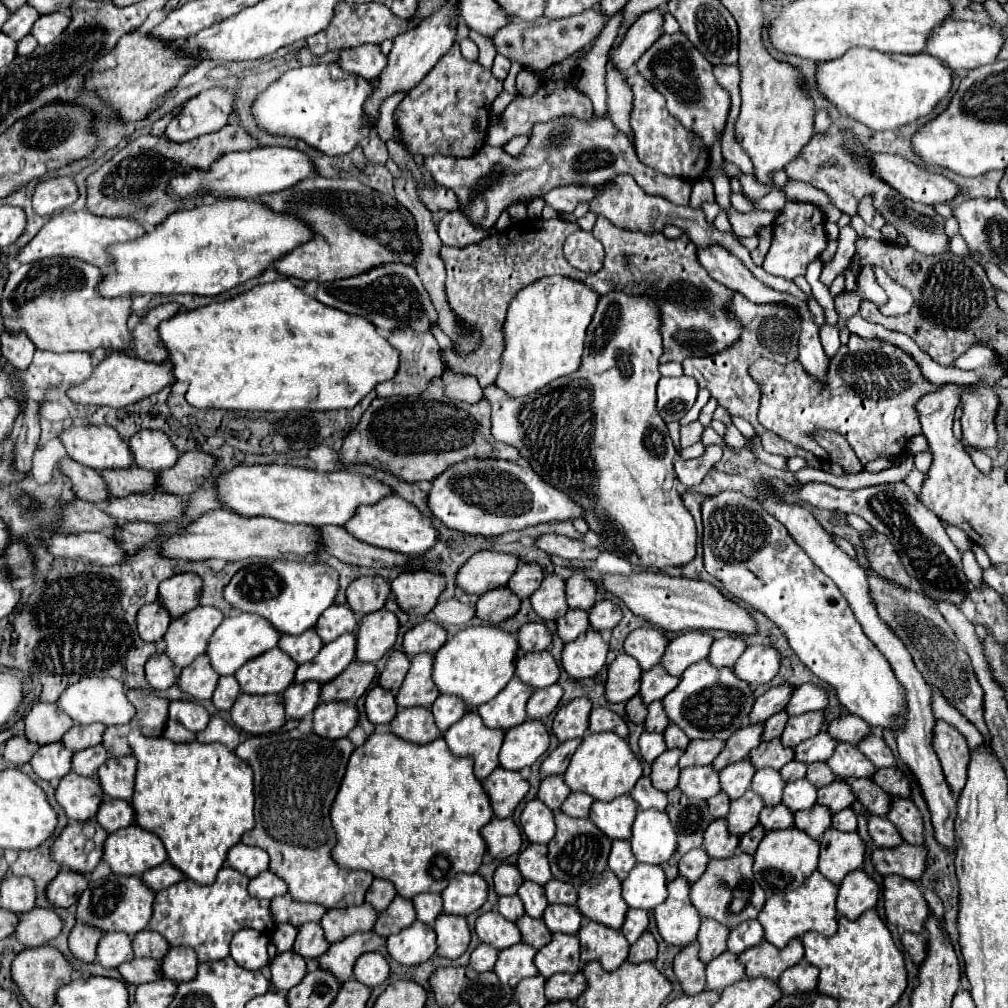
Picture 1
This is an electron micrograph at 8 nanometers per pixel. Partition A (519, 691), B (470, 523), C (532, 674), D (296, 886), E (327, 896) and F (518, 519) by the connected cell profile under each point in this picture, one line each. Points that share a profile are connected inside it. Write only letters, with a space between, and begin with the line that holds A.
A
B F
C
D E

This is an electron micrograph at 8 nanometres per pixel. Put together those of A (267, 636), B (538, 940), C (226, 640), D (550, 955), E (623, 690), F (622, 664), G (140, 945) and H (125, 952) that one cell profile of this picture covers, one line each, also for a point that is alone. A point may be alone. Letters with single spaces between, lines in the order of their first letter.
A C
B
D
E F
G
H

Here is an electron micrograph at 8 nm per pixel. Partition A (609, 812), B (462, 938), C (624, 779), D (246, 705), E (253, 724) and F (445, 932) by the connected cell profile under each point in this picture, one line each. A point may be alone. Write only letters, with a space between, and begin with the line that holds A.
A
B F
C
D E

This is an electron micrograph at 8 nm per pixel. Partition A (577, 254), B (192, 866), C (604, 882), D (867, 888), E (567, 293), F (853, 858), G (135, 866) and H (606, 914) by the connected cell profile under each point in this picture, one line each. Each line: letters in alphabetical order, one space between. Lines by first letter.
A
B
C H
D
E
F
G

